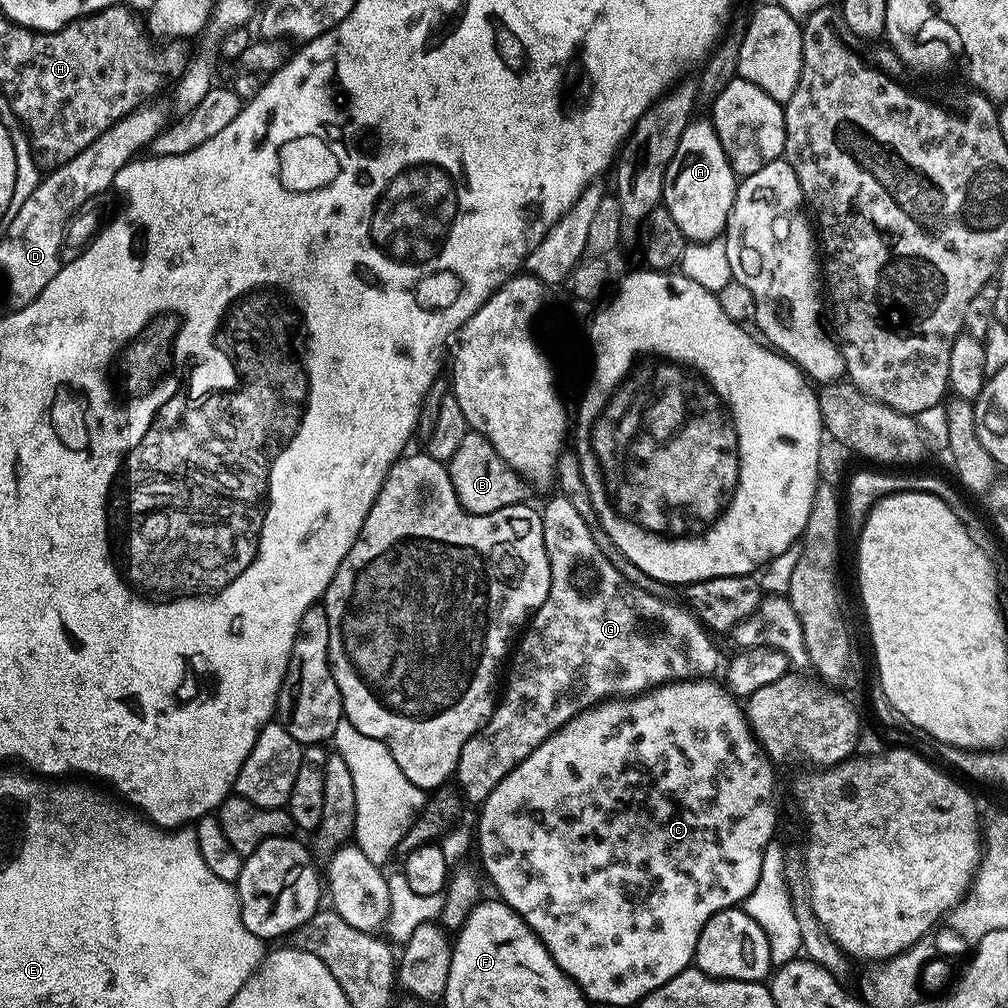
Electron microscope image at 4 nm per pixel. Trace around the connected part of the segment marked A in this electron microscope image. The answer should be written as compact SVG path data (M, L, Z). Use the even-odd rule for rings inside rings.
M693 119L686 130L682 130L678 150L666 170L662 201L674 222L678 222L685 241L715 240L727 229L737 183L738 177L722 150L722 142L718 142L711 119Z

